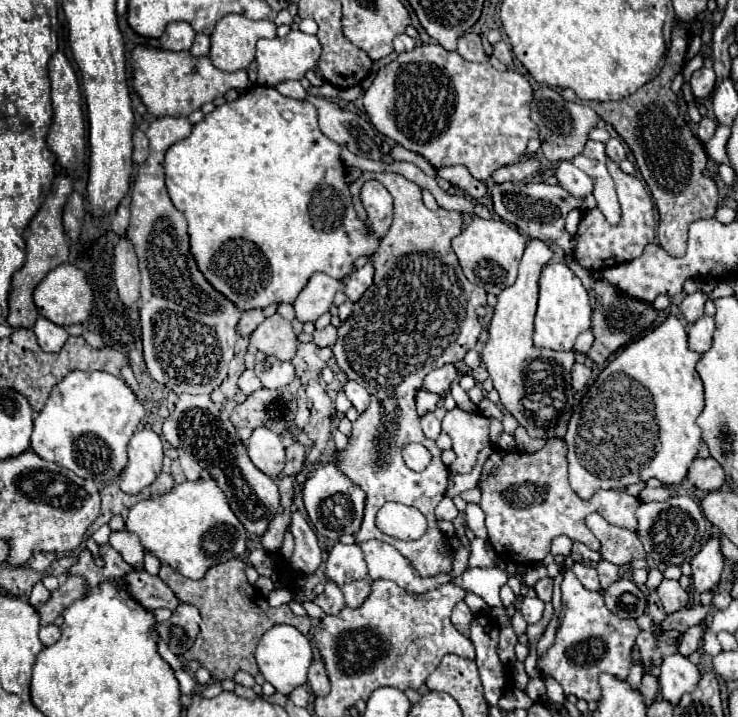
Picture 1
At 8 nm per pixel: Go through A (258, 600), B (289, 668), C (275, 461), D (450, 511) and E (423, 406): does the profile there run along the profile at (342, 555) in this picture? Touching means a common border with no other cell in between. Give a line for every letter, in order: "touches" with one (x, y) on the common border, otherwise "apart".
A: apart
B: apart
C: apart
D: apart
E: apart

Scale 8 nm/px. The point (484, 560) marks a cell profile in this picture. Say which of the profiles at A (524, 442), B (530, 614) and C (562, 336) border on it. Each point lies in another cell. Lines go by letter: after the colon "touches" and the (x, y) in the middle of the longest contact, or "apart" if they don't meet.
A: apart
B: apart
C: apart

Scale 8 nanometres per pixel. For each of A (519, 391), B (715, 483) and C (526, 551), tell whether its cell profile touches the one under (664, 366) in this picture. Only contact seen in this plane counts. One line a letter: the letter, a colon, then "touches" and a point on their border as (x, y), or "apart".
A: touches (568, 423)
B: touches (688, 468)
C: touches (569, 482)

